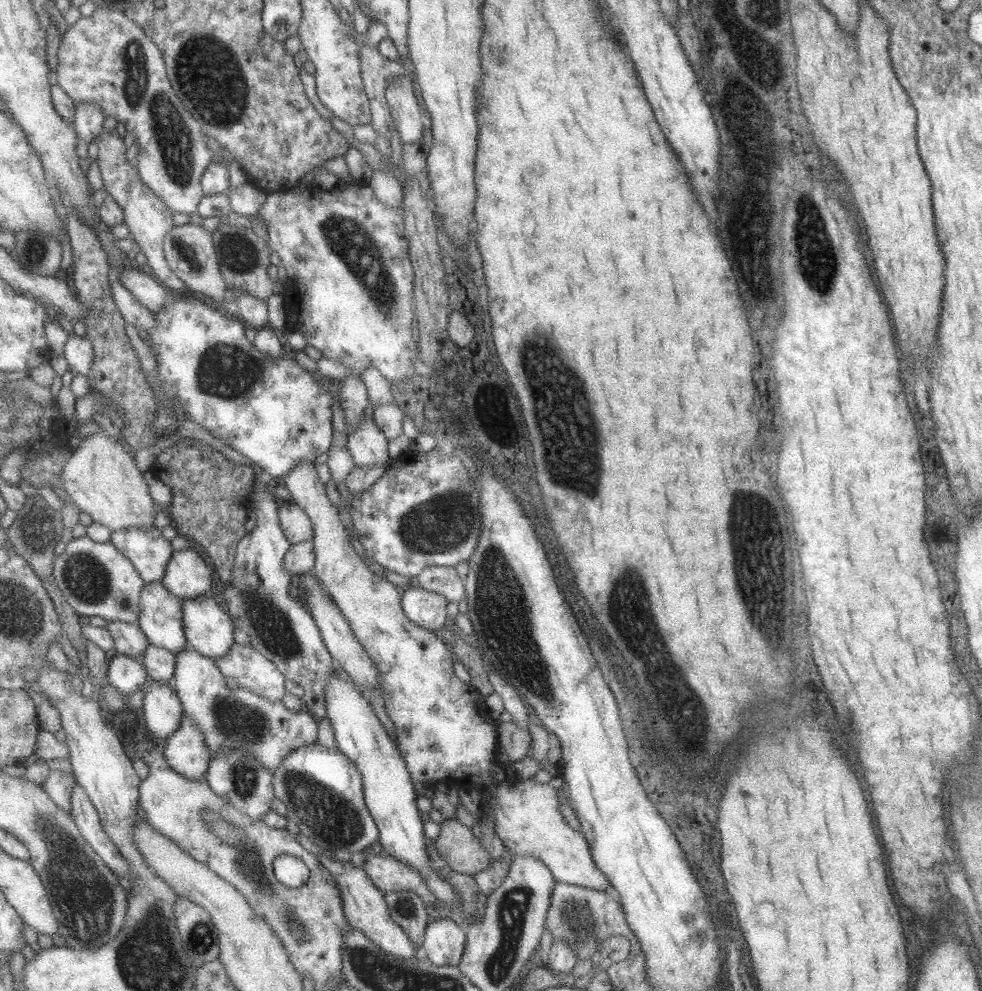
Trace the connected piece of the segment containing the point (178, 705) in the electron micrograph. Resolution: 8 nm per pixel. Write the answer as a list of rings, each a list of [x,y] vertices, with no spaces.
[[[150,681],[145,689],[143,708],[146,728],[155,740],[165,743],[173,736],[185,718],[186,710],[173,682]]]

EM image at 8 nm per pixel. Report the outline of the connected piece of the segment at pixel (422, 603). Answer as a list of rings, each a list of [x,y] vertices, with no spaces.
[[[415,583],[408,587],[402,595],[404,611],[419,626],[430,631],[439,630],[448,624],[448,598],[431,590],[425,590]]]

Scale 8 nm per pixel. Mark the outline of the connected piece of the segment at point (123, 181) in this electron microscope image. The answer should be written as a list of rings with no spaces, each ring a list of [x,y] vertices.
[[[115,129],[109,132],[103,132],[95,140],[99,146],[97,159],[99,161],[99,170],[104,178],[104,188],[108,195],[111,195],[122,207],[125,213],[125,223],[129,228],[131,236],[136,241],[137,246],[146,256],[147,265],[151,267],[157,279],[169,290],[176,294],[195,294],[189,286],[171,270],[166,254],[165,240],[167,235],[175,227],[174,213],[168,203],[153,192],[153,189],[143,182],[140,170],[136,162],[128,158],[128,148],[123,139],[119,138]]]

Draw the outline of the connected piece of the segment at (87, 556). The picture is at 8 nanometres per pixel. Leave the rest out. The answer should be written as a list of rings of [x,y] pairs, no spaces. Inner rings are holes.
[[[87,534],[74,538],[66,545],[64,553],[55,558],[54,575],[63,596],[84,620],[99,616],[106,622],[123,621],[139,625],[140,602],[146,582],[133,561],[112,541],[97,542]]]

